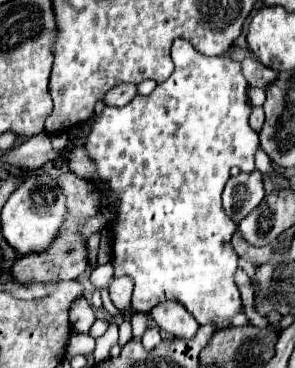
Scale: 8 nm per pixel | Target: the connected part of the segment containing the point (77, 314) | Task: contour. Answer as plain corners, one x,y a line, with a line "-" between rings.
79,297
79,301
71,303
69,323
73,331
89,331
89,327
95,323
93,307
89,305
89,301
85,301
85,297

